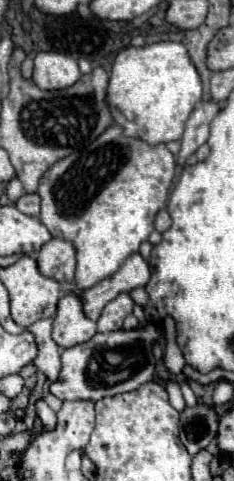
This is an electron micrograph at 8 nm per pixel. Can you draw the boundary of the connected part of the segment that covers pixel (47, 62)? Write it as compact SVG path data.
M40 52L34 58L34 76L38 88L44 90L62 90L78 82L80 78L78 62L60 52Z

